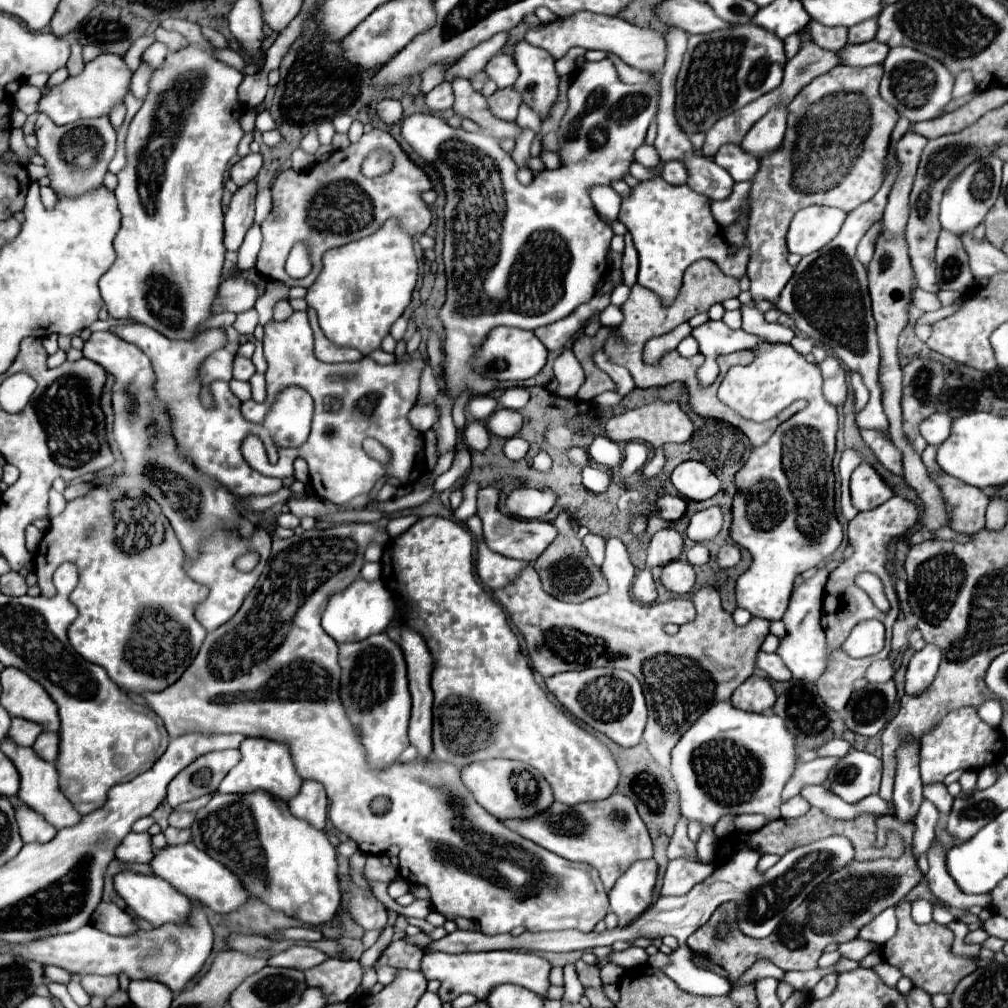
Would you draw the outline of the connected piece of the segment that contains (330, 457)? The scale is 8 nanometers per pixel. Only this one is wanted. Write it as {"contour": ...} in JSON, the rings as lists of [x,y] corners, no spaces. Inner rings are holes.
{"contour":[[[295,311],[285,321],[273,321],[271,319],[265,325],[263,349],[265,349],[265,357],[267,357],[267,363],[269,363],[267,373],[265,373],[265,377],[267,377],[267,399],[262,403],[255,402],[253,399],[245,401],[241,405],[243,417],[253,421],[253,423],[263,421],[263,417],[269,411],[277,391],[287,387],[287,385],[299,385],[299,387],[307,389],[309,395],[315,401],[315,415],[313,415],[313,427],[311,427],[309,439],[301,447],[279,449],[279,461],[271,467],[265,467],[263,469],[265,475],[279,477],[279,479],[293,477],[293,459],[303,457],[309,463],[311,487],[313,487],[315,495],[321,497],[321,499],[333,501],[337,505],[343,505],[343,503],[351,501],[353,497],[357,497],[361,493],[369,493],[375,487],[375,483],[387,473],[393,473],[393,477],[397,477],[403,483],[413,483],[415,479],[421,477],[423,459],[425,459],[423,435],[419,431],[413,431],[413,427],[407,421],[407,413],[415,405],[415,399],[418,397],[419,379],[421,379],[423,369],[427,367],[425,359],[415,357],[415,359],[405,359],[405,361],[397,361],[397,363],[391,363],[391,365],[379,365],[369,357],[365,357],[361,363],[359,361],[357,363],[341,363],[341,365],[323,363],[323,361],[315,359],[315,355],[313,355],[313,335],[311,335],[311,327],[309,327],[305,311]],[[365,437],[373,437],[389,449],[393,459],[387,467],[383,467],[381,463],[367,457],[367,453],[361,447],[361,441]]]}

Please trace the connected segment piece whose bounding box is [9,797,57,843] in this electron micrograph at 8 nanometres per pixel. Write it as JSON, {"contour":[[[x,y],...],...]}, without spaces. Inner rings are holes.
{"contour":[[[11,797],[9,801],[17,809],[17,823],[19,823],[23,843],[47,843],[49,837],[55,837],[57,831],[39,813],[35,813],[29,807],[21,805],[17,801],[17,797]]]}

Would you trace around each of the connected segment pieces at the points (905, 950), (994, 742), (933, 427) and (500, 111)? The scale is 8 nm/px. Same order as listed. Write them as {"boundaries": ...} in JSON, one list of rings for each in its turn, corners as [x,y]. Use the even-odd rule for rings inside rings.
{"boundaries":[[[[901,901],[897,907],[897,919],[899,929],[893,939],[889,939],[883,945],[883,959],[891,963],[893,967],[899,967],[903,975],[907,975],[915,987],[923,987],[927,993],[951,993],[957,985],[957,981],[977,969],[979,957],[959,957],[951,951],[953,945],[953,933],[945,925],[939,925],[935,921],[927,925],[919,925],[911,917],[911,903]]],[[[961,707],[959,711],[951,711],[931,735],[923,735],[921,743],[921,779],[923,783],[943,781],[945,775],[963,769],[963,771],[979,771],[989,765],[997,765],[1003,761],[1007,745],[997,727],[981,721],[973,707]]],[[[935,413],[927,419],[923,419],[923,423],[919,425],[919,431],[929,445],[941,445],[951,433],[951,421],[953,419],[949,415]]],[[[509,87],[509,89],[499,89],[499,91],[495,91],[495,93],[489,97],[491,113],[493,113],[497,119],[511,119],[511,121],[515,121],[519,105],[521,105],[521,95],[519,95],[513,87]]]]}

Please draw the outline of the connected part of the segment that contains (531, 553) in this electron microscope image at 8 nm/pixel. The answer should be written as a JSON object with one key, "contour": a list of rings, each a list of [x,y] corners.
{"contour":[[[493,483],[493,485],[485,487],[485,489],[479,489],[479,493],[477,493],[477,515],[483,521],[485,541],[487,541],[489,549],[493,549],[493,551],[497,551],[497,553],[501,553],[505,557],[533,563],[551,545],[551,541],[557,535],[557,529],[551,523],[545,523],[545,521],[523,521],[523,519],[499,513],[497,503],[501,489],[501,483]]]}

